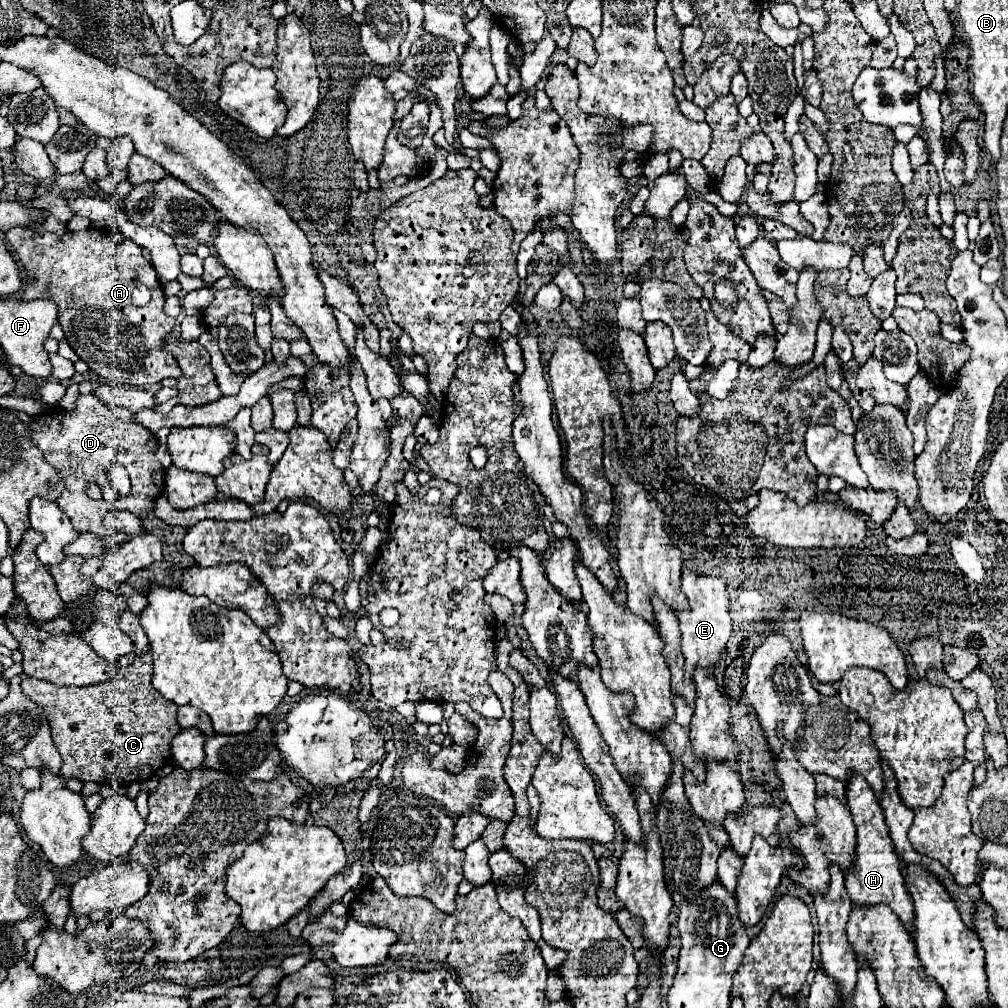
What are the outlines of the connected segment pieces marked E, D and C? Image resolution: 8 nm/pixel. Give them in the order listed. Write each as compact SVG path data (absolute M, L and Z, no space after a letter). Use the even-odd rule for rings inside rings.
M684 562L682 572L682 592L688 598L690 612L680 612L680 630L682 630L682 654L686 658L686 678L692 678L696 666L714 668L726 648L728 638L732 636L732 620L728 612L728 586L718 576L698 574L688 562Z
M94 394L80 396L72 414L56 410L34 418L32 442L42 450L44 460L60 472L66 488L56 504L68 514L78 532L104 534L104 518L112 510L130 510L144 516L164 490L164 468L156 458L156 436L150 430L146 432L142 424L136 424L130 410L110 408ZM108 462L120 462L128 470L132 482L130 496L120 498L114 504L106 500L92 500L84 492L86 484L96 476L96 470L104 470L104 464Z
M152 654L136 656L136 662L120 668L120 674L98 686L56 686L50 682L40 682L34 678L22 680L22 692L38 702L46 714L52 728L52 740L56 750L62 756L60 776L76 778L80 782L98 782L98 784L132 784L148 780L164 764L170 762L170 742L180 732L176 722L176 704L162 698L160 692L152 686Z

